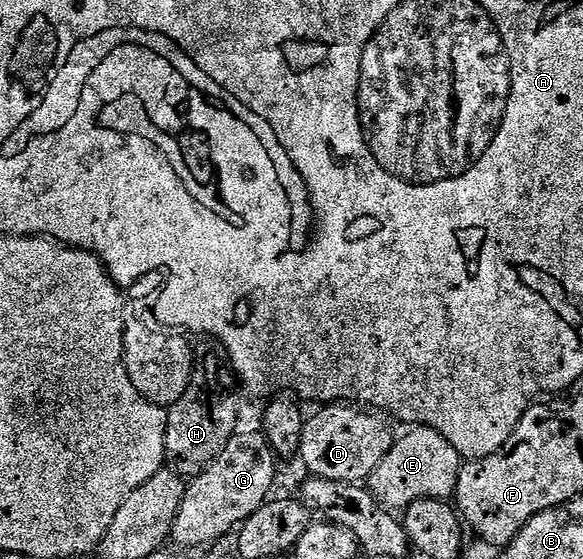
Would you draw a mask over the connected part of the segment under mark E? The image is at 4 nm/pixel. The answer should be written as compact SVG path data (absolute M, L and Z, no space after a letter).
M426 426L407 429L407 434L397 439L394 447L380 460L376 472L368 479L368 489L383 506L402 512L421 498L453 499L456 480L462 471L464 459L440 436L440 432Z

